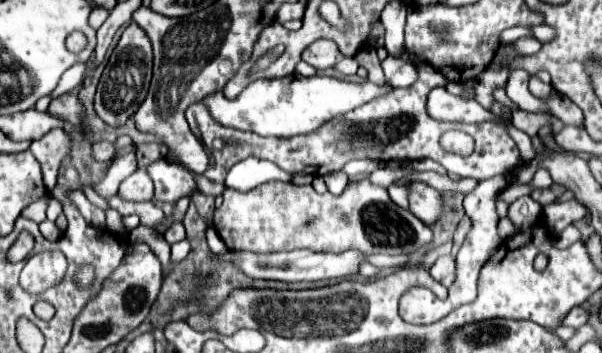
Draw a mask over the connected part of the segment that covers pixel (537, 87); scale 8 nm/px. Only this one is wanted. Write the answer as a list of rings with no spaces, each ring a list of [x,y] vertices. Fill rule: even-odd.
[[[530,78],[530,92],[534,94],[534,96],[538,96],[538,98],[548,98],[548,96],[552,96],[552,94],[556,94],[556,90],[552,92],[552,86],[550,84],[544,84],[544,82],[540,82],[538,78]]]

